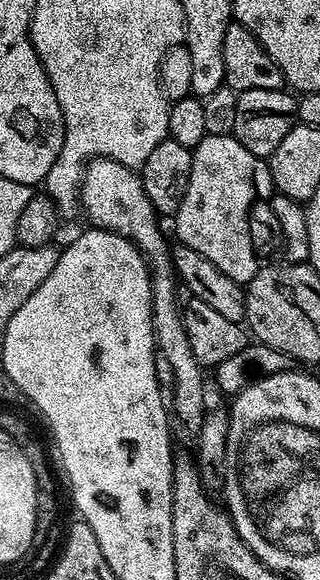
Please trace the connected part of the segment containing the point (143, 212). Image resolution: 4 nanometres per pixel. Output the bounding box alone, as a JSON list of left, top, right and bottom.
[79,159,209,433]

